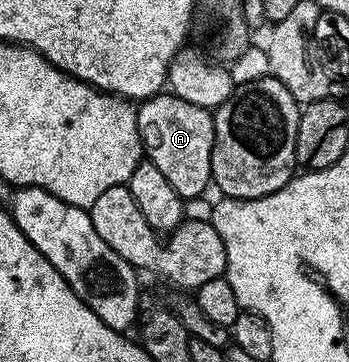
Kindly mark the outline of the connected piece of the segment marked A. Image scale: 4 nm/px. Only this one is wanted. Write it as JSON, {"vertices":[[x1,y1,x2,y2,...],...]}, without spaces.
{"vertices":[[161,92,139,103,136,119,143,157,161,170,162,176,166,176,166,181,170,183,170,188,174,188,174,192,178,192,180,198,191,200,198,197,204,189,209,189,212,180,212,149,214,148,213,111,198,108,198,104,190,104,187,100,178,100,178,96,170,92]]}

